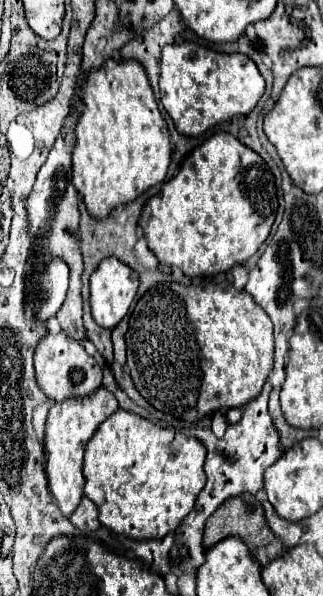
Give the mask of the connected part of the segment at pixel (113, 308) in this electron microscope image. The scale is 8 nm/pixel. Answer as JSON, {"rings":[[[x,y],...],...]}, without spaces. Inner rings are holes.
{"rings":[[[110,256],[90,276],[90,306],[98,326],[114,328],[128,312],[138,290],[138,274]]]}

